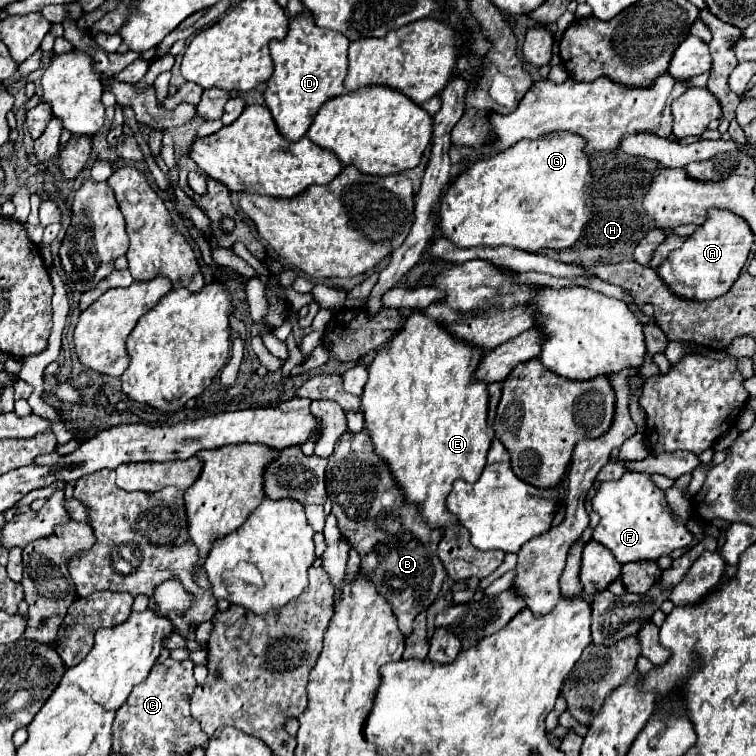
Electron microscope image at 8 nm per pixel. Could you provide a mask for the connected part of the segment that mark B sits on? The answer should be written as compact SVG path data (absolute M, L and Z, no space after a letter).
M366 430L358 434L344 432L338 438L334 454L328 458L326 490L340 532L362 558L362 572L392 604L398 628L408 638L414 618L438 598L446 578L446 568L436 556L442 530L428 528L420 514L416 516L416 506L404 504L404 496L396 488L388 466L374 454Z

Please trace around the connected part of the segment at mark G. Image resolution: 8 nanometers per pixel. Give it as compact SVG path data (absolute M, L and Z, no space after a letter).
M552 132L536 140L520 140L490 158L464 168L440 198L438 232L456 248L510 246L526 252L572 246L590 218L588 188L592 172L584 154L584 138Z

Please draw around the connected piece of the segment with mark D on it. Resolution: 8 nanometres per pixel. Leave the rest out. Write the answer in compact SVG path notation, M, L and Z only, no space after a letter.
M300 12L290 20L290 32L284 40L270 42L270 56L274 60L274 74L264 92L266 106L270 108L278 130L288 140L298 140L310 128L320 106L338 94L344 94L346 78L346 52L348 38L340 32L318 28L310 12Z

